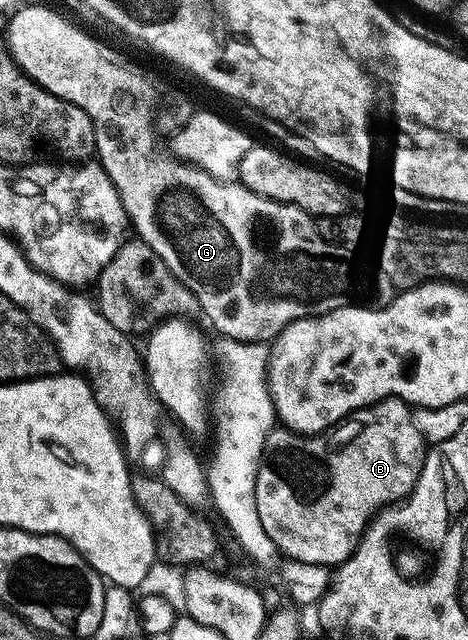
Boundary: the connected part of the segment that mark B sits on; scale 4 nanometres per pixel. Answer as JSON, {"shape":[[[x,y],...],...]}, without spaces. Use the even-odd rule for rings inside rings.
{"shape":[[[394,398],[379,400],[367,408],[360,408],[358,412],[354,413],[353,418],[348,418],[342,421],[341,424],[341,428],[344,428],[345,431],[359,433],[356,436],[349,437],[344,444],[339,444],[336,448],[333,441],[323,441],[324,437],[319,434],[300,434],[282,426],[275,426],[271,429],[271,433],[268,434],[263,443],[261,458],[257,466],[257,474],[255,475],[255,501],[257,502],[257,518],[261,518],[261,526],[265,526],[265,534],[269,534],[269,538],[273,538],[276,549],[286,559],[296,560],[297,562],[309,562],[310,564],[320,566],[338,566],[344,564],[355,553],[355,547],[359,544],[359,537],[366,530],[371,518],[388,506],[395,506],[400,502],[406,501],[411,491],[415,488],[417,478],[421,474],[423,457],[425,455],[424,438],[413,426],[411,415],[412,409],[408,404],[403,400],[396,400]]]}

